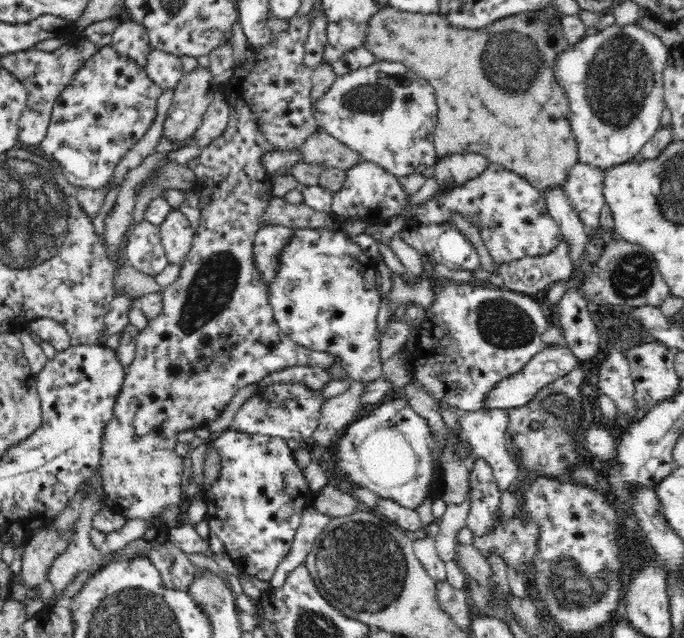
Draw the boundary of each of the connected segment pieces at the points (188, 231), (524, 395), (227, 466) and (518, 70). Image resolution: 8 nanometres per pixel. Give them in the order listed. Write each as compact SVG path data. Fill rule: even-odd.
M172 208L159 229L168 265L182 266L195 235L191 221L178 209Z
M567 345L544 347L542 352L536 354L534 358L520 370L519 373L509 376L500 382L500 386L496 386L488 400L486 400L487 408L516 408L529 404L547 385L553 383L558 378L566 376L573 368L579 366L580 360L574 356L574 353L567 347Z
M228 429L213 442L212 447L221 459L220 476L198 493L206 504L205 519L209 530L214 532L241 572L260 586L268 586L279 564L288 556L296 532L301 528L303 512L311 509L315 492L309 487L303 470L298 467L283 438Z
M552 4L540 10L520 12L518 14L496 20L486 24L484 28L462 28L454 26L449 20L436 13L415 13L400 10L394 7L384 7L380 9L369 22L369 31L366 37L365 49L367 49L378 61L390 61L392 63L402 63L404 66L417 72L422 78L425 78L433 87L437 98L437 125L433 132L434 148L437 160L443 159L448 155L462 153L478 153L485 156L490 163L496 163L505 166L508 170L523 176L531 186L538 189L540 193L548 191L551 187L564 186L564 180L568 176L568 170L579 161L577 153L576 137L571 129L569 121L569 98L566 91L555 78L554 64L560 54L564 54L569 48L569 43L565 38L562 28L561 18L564 16ZM544 66L544 76L538 80L538 74Z

